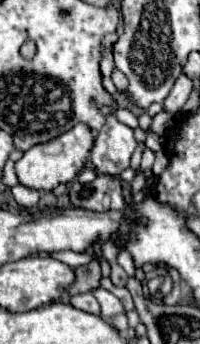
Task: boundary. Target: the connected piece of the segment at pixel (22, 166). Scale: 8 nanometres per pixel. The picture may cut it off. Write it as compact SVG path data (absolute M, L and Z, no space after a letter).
M76 124L72 130L60 134L58 138L46 144L32 146L32 150L24 152L24 156L16 162L16 174L20 184L36 190L54 190L58 184L72 182L84 168L92 144L94 144L94 132L86 124Z

